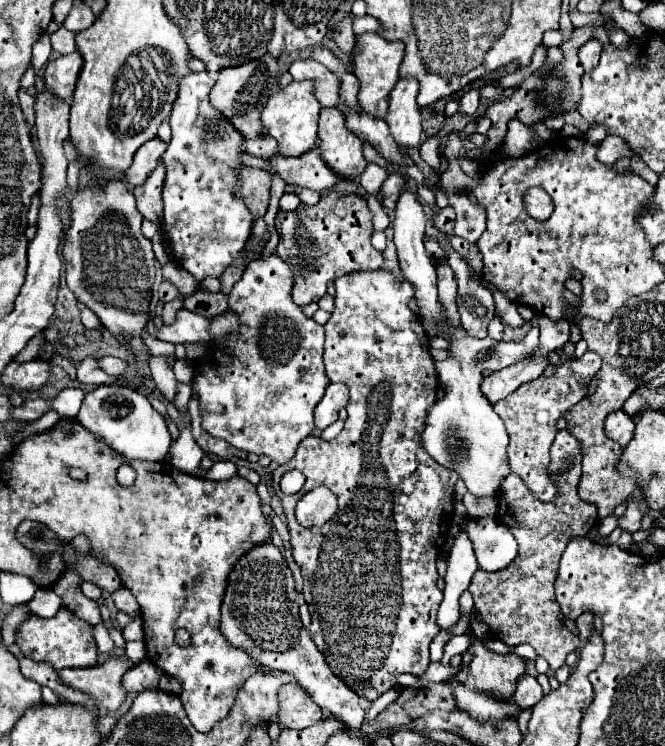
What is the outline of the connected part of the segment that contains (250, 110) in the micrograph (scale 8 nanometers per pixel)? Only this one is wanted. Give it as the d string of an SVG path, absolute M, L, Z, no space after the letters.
M265 54L253 62L219 70L217 84L213 86L209 94L211 104L221 114L225 114L237 130L243 130L243 136L245 136L243 150L263 160L271 160L277 154L277 140L269 136L267 128L261 122L261 112L265 110L269 96L275 92L277 80L279 80L279 60L271 54Z

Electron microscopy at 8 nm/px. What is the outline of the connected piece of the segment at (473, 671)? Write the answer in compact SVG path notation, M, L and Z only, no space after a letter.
M473 636L471 660L461 662L457 678L461 682L467 682L467 686L471 688L511 698L517 688L517 680L525 674L525 670L525 660L515 652L497 654L489 650L481 638Z

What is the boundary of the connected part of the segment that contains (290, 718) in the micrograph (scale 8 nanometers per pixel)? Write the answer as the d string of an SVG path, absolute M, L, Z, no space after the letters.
M289 682L279 690L279 722L287 728L307 728L323 720L323 710L315 706L311 696L297 684Z

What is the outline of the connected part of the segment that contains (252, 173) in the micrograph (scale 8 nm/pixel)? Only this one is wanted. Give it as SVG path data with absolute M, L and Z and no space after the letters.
M245 166L239 174L239 186L239 194L243 194L243 202L247 202L253 218L257 218L257 214L265 214L271 198L271 176L265 170Z

